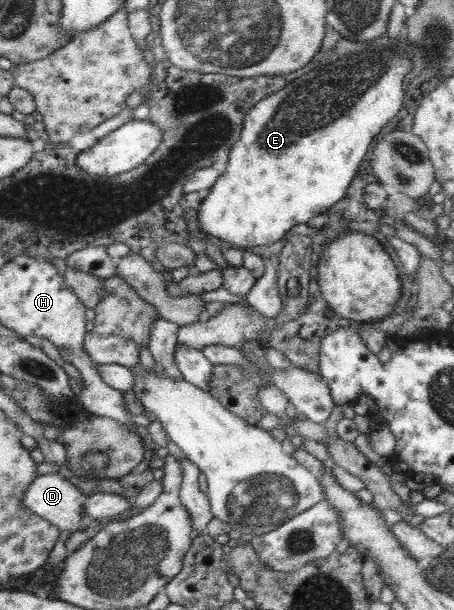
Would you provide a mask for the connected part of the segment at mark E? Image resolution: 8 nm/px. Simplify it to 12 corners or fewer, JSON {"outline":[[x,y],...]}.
{"outline":[[398,45],[264,97],[198,211],[240,249],[338,203],[404,105]]}

